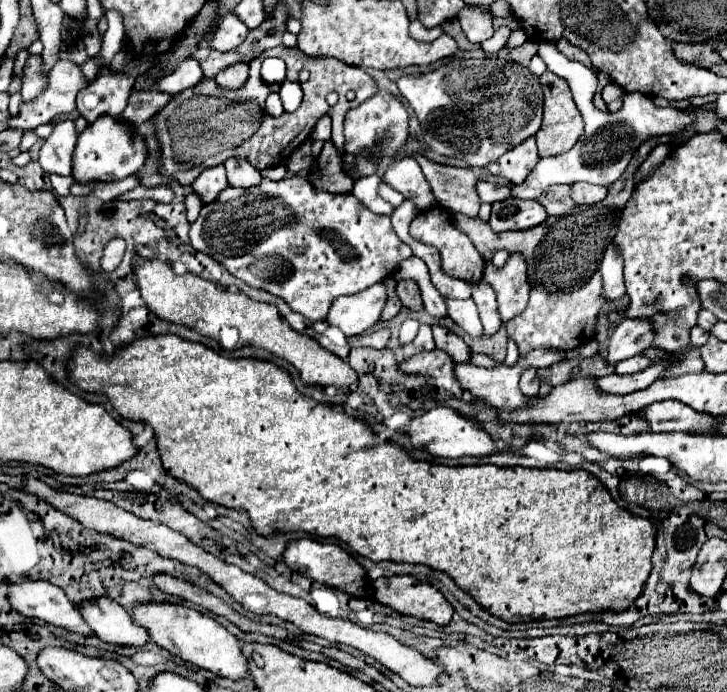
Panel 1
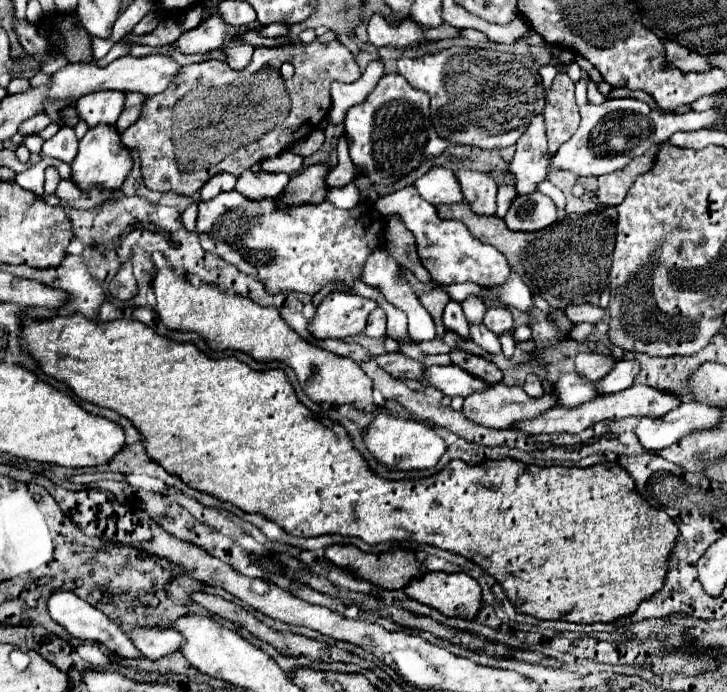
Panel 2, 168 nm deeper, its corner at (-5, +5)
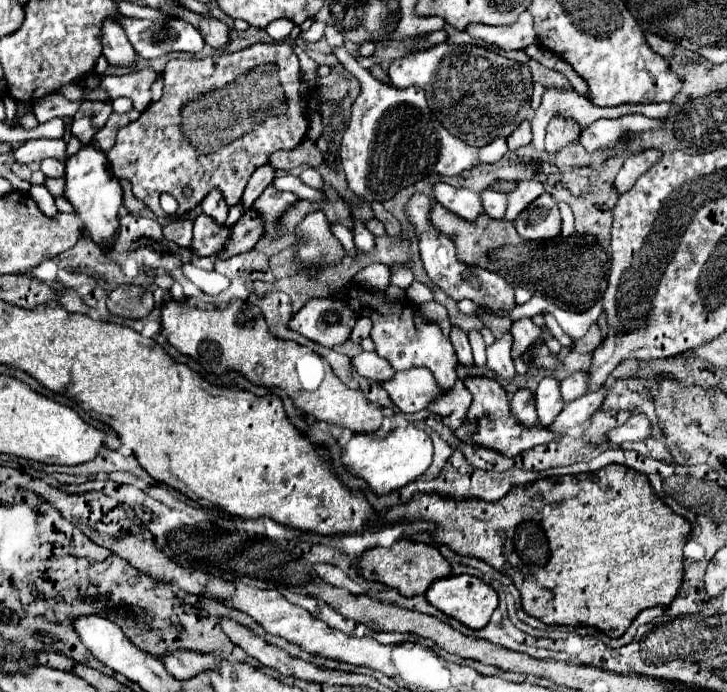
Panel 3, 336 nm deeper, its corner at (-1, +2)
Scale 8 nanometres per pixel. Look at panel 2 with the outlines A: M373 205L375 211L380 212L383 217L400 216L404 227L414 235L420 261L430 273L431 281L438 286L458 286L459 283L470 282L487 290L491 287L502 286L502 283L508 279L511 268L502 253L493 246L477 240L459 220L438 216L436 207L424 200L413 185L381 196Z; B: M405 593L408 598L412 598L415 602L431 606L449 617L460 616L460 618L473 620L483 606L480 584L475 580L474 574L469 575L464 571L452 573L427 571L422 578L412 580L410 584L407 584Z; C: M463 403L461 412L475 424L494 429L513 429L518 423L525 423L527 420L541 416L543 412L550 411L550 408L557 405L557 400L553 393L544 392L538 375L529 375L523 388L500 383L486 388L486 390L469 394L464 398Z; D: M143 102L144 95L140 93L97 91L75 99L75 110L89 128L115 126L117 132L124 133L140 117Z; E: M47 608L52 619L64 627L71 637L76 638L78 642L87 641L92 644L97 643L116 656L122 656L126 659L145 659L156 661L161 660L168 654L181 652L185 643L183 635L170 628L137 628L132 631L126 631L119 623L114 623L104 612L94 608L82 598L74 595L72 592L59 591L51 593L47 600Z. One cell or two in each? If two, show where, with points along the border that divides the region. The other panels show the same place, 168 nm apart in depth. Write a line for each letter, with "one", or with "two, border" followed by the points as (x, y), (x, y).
A: one
B: one
C: two, border (523, 388), (532, 397), (539, 397), (544, 392)
D: two, border (125, 93), (123, 108), (115, 125)
E: two, border (126, 631), (134, 646), (145, 657)

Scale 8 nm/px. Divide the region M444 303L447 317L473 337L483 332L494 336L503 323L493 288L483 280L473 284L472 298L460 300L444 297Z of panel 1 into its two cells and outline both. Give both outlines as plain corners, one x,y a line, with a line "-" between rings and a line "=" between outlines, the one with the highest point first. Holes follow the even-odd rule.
483,280
473,284
472,300
477,306
483,332
488,336
494,336
503,322
499,316
498,303
493,288
=
444,297
444,303
447,308
447,317
454,323
460,325
462,329
473,337
482,335
482,323
479,318
477,306
472,298
460,300
452,299
452,297

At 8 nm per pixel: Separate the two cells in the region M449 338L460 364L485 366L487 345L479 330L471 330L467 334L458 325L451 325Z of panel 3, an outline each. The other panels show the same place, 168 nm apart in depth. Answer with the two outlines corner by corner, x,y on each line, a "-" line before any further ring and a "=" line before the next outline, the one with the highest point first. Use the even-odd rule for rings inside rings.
451,325
449,338
454,347
458,362
462,365
473,365
474,358
467,333
458,325
=
471,330
470,332
468,332
467,337
471,345
474,364
485,366
487,345
482,338
482,334
479,333
479,330

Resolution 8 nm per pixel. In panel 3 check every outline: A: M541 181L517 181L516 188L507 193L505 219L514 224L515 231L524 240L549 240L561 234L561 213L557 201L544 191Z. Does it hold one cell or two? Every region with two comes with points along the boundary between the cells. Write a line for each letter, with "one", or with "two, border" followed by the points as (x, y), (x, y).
A: two, border (544, 192), (536, 196), (513, 221)

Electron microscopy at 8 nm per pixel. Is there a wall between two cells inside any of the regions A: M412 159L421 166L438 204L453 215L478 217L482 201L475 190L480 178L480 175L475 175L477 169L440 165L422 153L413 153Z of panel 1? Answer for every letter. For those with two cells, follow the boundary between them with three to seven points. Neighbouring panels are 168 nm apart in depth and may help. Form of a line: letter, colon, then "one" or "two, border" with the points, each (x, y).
A: one

